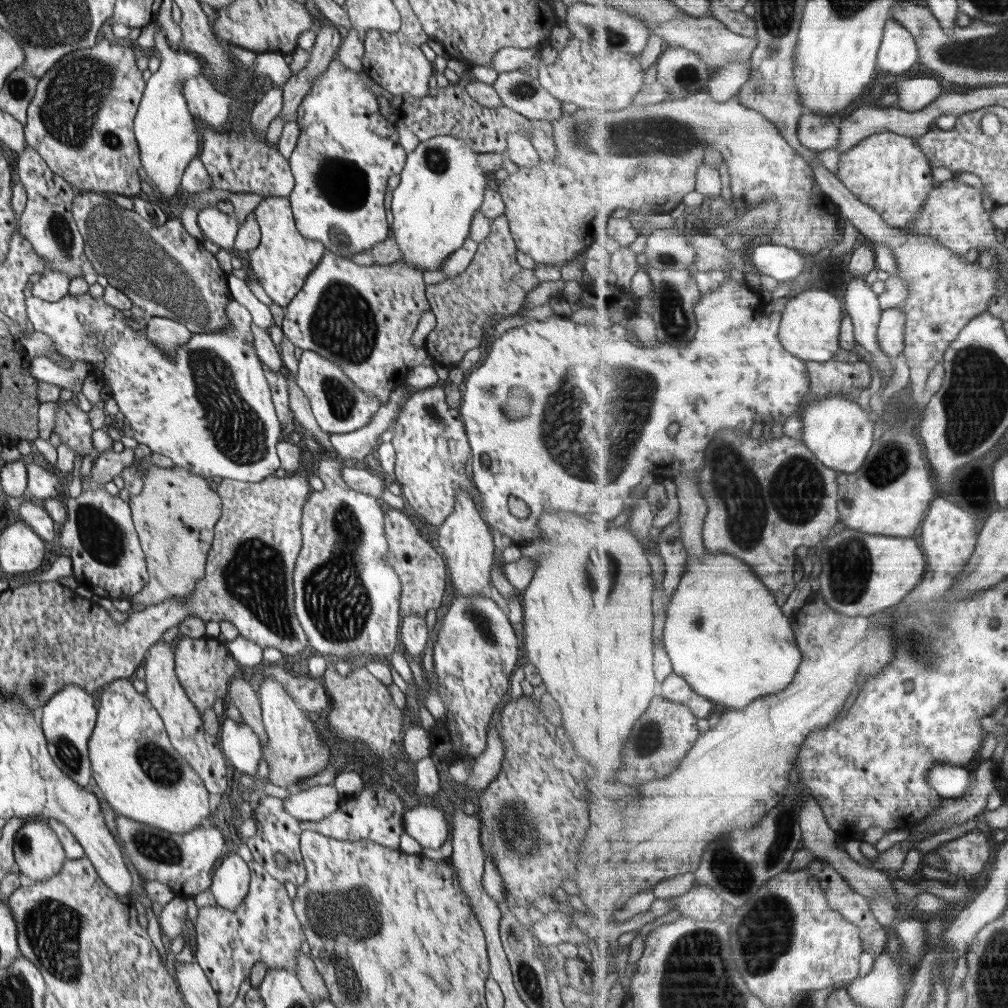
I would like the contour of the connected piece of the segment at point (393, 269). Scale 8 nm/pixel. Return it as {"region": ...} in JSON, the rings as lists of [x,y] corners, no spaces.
{"region":[[[326,250],[318,266],[306,279],[302,290],[284,308],[282,330],[294,347],[312,351],[334,364],[347,374],[350,382],[366,394],[380,400],[380,405],[390,400],[393,391],[402,383],[409,370],[418,366],[435,366],[432,356],[424,347],[412,346],[410,339],[422,312],[431,310],[422,274],[424,270],[415,269],[410,263],[400,261],[391,265],[360,266],[352,259],[344,258]]]}

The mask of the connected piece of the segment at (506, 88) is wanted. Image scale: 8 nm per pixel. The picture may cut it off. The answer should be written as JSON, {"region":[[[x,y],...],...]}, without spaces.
{"region":[[[521,71],[500,72],[493,83],[493,87],[504,106],[515,111],[516,114],[524,115],[527,119],[552,122],[552,120],[558,120],[563,115],[561,101]]]}

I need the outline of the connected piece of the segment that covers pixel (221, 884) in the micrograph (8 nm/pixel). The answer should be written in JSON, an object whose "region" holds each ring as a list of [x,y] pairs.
{"region":[[[225,851],[211,882],[216,904],[226,910],[236,910],[250,888],[250,870],[238,853]]]}

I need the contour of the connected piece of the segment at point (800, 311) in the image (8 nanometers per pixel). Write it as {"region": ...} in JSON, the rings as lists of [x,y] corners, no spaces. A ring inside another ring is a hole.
{"region":[[[810,290],[801,292],[798,298],[792,298],[783,311],[781,329],[782,343],[790,353],[806,361],[831,362],[843,349],[841,343],[844,304],[842,300],[828,290]]]}

